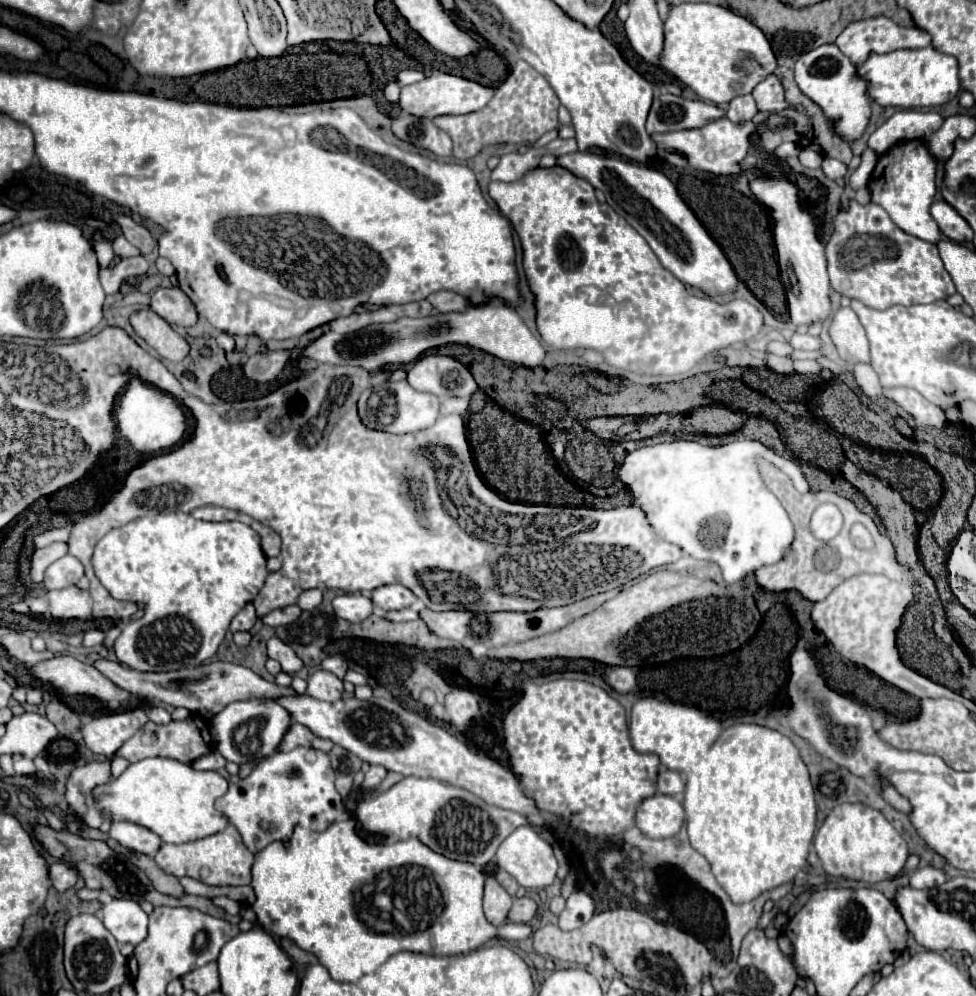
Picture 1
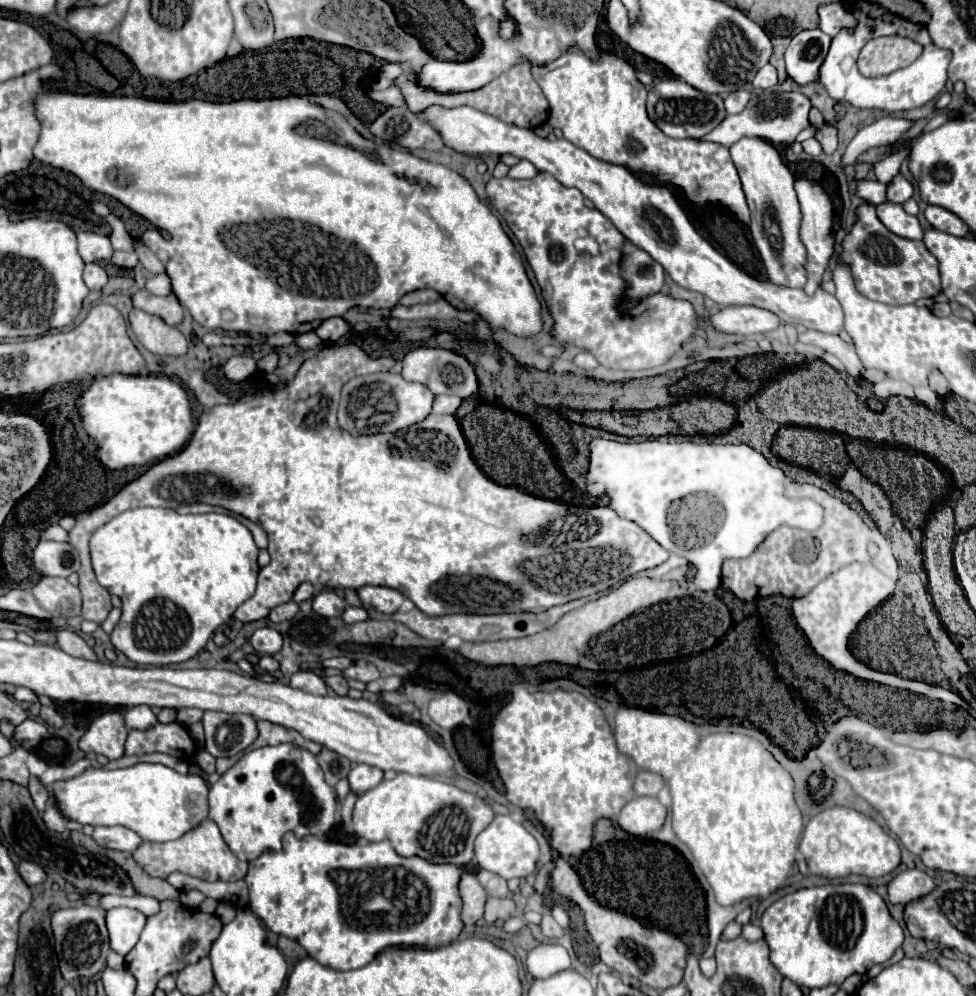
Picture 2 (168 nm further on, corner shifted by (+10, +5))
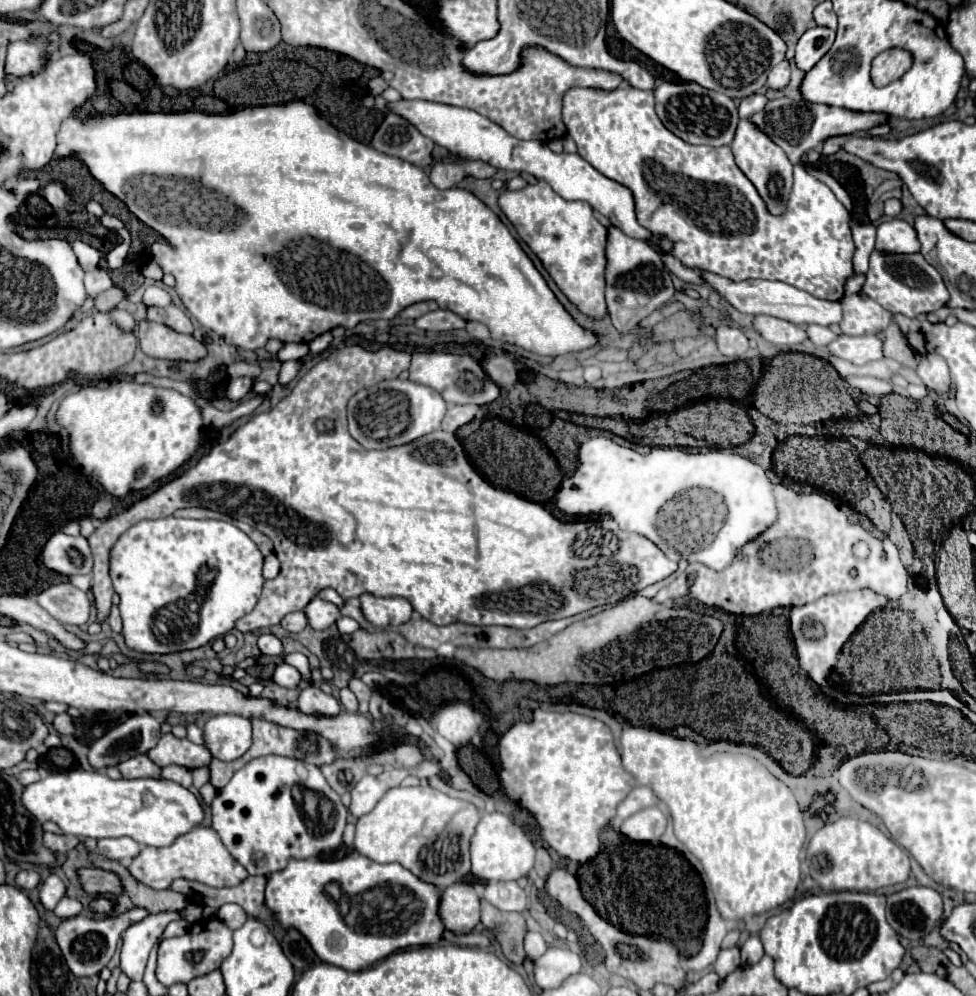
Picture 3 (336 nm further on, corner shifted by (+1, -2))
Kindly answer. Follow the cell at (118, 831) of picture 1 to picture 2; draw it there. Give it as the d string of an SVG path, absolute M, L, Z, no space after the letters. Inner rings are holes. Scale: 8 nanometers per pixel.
M97 826L93 832L93 840L101 848L121 850L121 852L135 852L143 842L133 830L125 826Z

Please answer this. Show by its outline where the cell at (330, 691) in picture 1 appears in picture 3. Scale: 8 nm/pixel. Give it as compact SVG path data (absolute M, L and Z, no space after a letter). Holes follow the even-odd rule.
M308 685L306 689L300 691L298 707L306 713L318 713L318 715L336 715L336 713L340 713L340 703L332 695L318 689L316 685Z

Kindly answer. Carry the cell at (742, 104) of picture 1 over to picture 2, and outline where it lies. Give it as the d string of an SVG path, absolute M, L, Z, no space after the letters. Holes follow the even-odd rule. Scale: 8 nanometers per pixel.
M743 88L731 92L731 94L725 98L725 110L727 110L727 114L739 114L739 112L747 106L749 98L751 98L751 94L749 94L747 90L743 90Z

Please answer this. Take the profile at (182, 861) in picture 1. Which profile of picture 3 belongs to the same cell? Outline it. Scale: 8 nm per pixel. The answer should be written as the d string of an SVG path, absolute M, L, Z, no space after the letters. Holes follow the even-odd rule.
M196 827L194 831L182 835L182 839L176 839L170 847L142 847L128 869L140 883L152 889L168 889L178 877L200 881L210 887L234 887L248 877L248 871L228 853L212 827Z

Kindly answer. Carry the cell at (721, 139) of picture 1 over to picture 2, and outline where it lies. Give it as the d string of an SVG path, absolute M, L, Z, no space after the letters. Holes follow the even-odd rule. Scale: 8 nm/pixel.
M761 92L753 94L747 108L735 116L727 116L713 132L703 136L703 140L731 146L743 136L759 136L763 140L775 142L775 138L795 138L803 128L809 126L811 100L799 92Z

